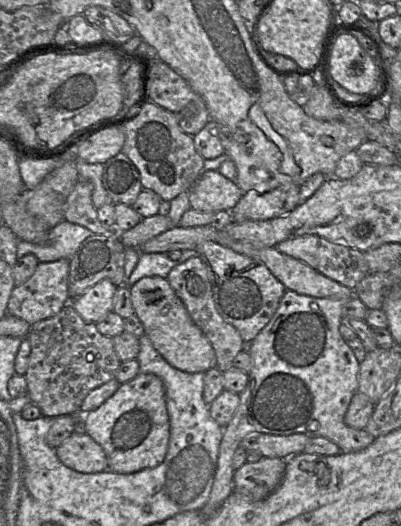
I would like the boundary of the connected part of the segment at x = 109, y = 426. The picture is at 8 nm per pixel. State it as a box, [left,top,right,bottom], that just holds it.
[83,373,170,474]

